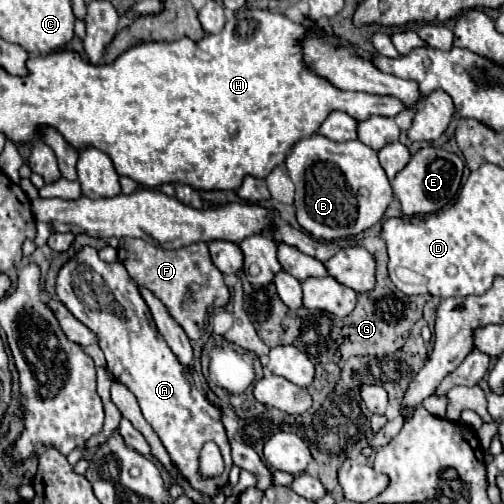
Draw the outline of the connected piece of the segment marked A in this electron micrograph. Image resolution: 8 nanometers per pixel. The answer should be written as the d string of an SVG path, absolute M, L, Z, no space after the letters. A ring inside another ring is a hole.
M82 247L68 263L62 265L58 279L56 279L56 293L58 293L58 299L64 301L64 305L68 305L68 309L72 309L72 315L80 317L80 321L84 321L84 325L88 325L100 337L98 345L102 347L102 351L106 355L108 371L112 373L112 377L118 383L126 385L134 393L134 397L140 403L144 419L158 433L170 459L180 469L182 477L186 477L188 483L196 491L214 497L220 491L220 487L226 483L226 477L233 466L230 444L226 439L224 425L222 425L222 413L220 413L220 409L210 405L210 401L206 397L202 397L202 393L194 385L192 373L184 373L184 369L180 369L180 365L176 365L176 357L172 357L172 351L168 349L168 345L164 345L164 339L160 337L156 323L152 321L148 305L144 303L136 281L128 275L124 265L120 261L104 263L98 257L94 247ZM206 441L214 441L222 451L222 457L224 457L224 473L222 475L202 477L198 473L198 453Z

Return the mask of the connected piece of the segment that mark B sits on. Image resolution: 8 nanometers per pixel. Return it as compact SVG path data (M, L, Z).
M314 133L292 147L292 153L286 157L286 167L296 185L296 219L316 239L336 241L360 235L382 219L394 199L376 151L358 139L336 143Z

